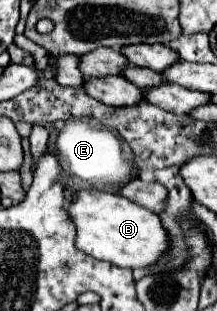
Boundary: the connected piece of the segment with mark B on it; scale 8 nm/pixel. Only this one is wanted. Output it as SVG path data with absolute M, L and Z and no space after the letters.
M96 189L80 191L70 203L68 213L76 223L76 247L100 261L108 261L122 269L146 269L166 261L170 239L160 217L122 195Z

